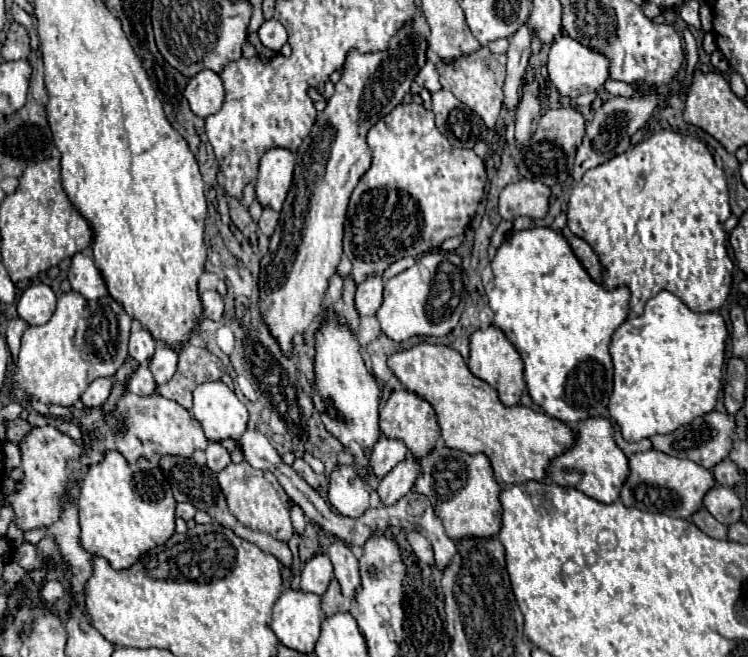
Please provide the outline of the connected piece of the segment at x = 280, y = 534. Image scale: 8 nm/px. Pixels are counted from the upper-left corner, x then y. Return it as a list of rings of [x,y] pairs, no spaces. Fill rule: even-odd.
[[[247,462],[241,464],[229,464],[221,472],[217,472],[219,486],[227,498],[227,506],[231,514],[247,528],[257,528],[281,542],[289,542],[293,536],[293,526],[289,520],[289,496],[277,482],[277,478],[271,472],[265,470],[255,470]]]

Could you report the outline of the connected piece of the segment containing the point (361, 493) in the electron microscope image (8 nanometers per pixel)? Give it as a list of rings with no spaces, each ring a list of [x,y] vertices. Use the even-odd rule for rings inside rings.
[[[339,464],[329,482],[329,502],[341,514],[349,518],[359,518],[369,508],[369,488],[353,466]]]

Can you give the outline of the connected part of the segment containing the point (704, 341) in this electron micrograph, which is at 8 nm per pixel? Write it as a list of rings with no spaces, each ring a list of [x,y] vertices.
[[[663,290],[649,298],[645,312],[641,316],[629,316],[611,338],[611,358],[615,366],[613,394],[609,400],[609,414],[615,424],[619,424],[623,440],[639,442],[643,438],[653,438],[655,434],[675,432],[679,426],[689,424],[697,416],[705,416],[717,404],[723,378],[723,358],[725,358],[727,326],[719,312],[691,312],[677,296]]]

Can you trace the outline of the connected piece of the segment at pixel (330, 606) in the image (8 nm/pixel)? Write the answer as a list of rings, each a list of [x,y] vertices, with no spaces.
[[[333,578],[329,588],[327,588],[327,592],[321,596],[321,610],[323,610],[323,614],[331,616],[331,614],[337,614],[337,612],[349,612],[349,606],[351,606],[351,600],[343,598],[343,594],[339,590],[339,584]]]

